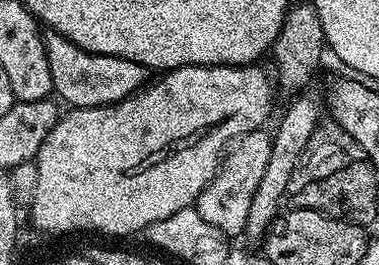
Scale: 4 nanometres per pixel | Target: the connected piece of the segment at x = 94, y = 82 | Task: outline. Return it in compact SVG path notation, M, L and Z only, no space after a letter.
M52 32L44 35L47 64L51 68L53 94L69 108L91 108L92 106L110 106L122 102L136 94L147 82L147 71L144 66L131 60L115 56L92 54L79 44L67 40L67 36Z

